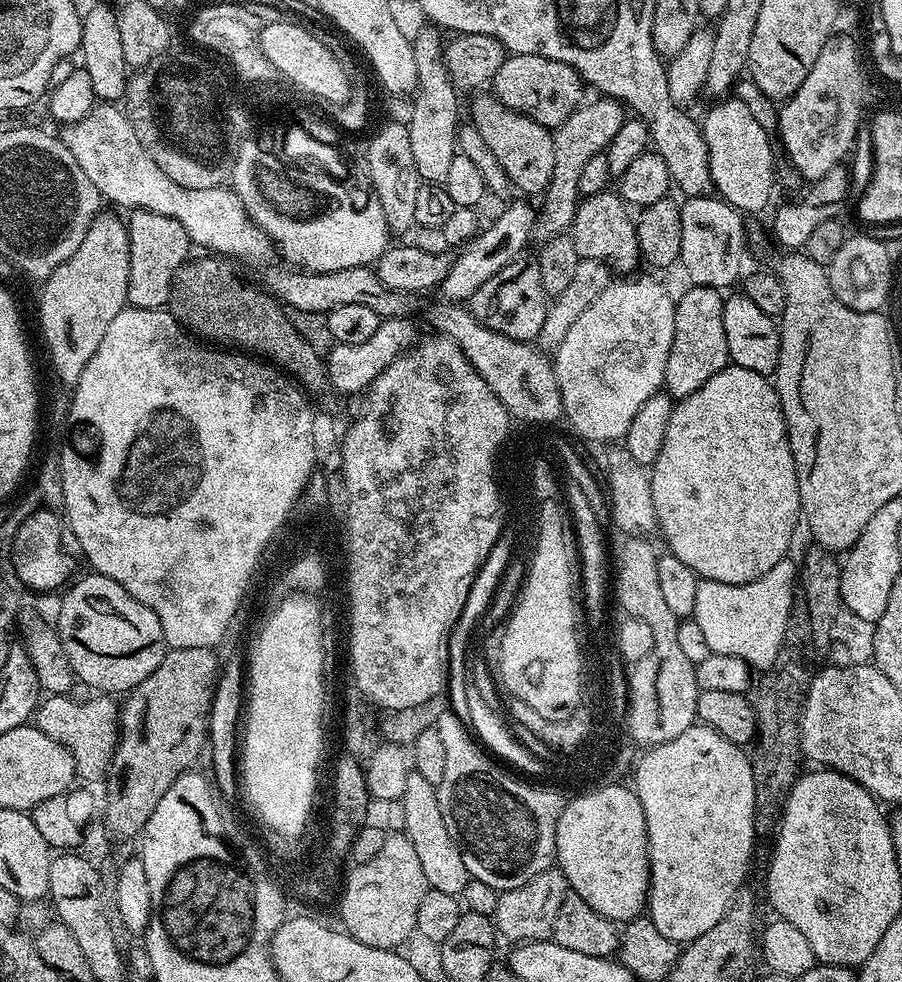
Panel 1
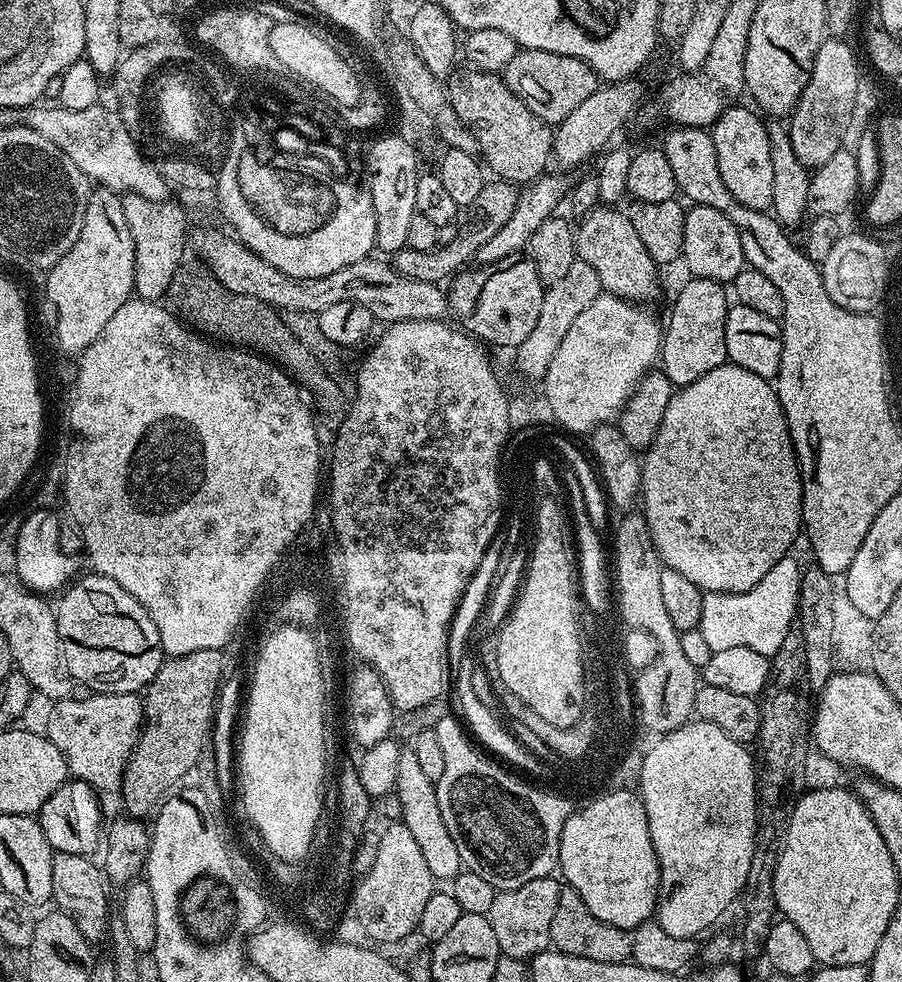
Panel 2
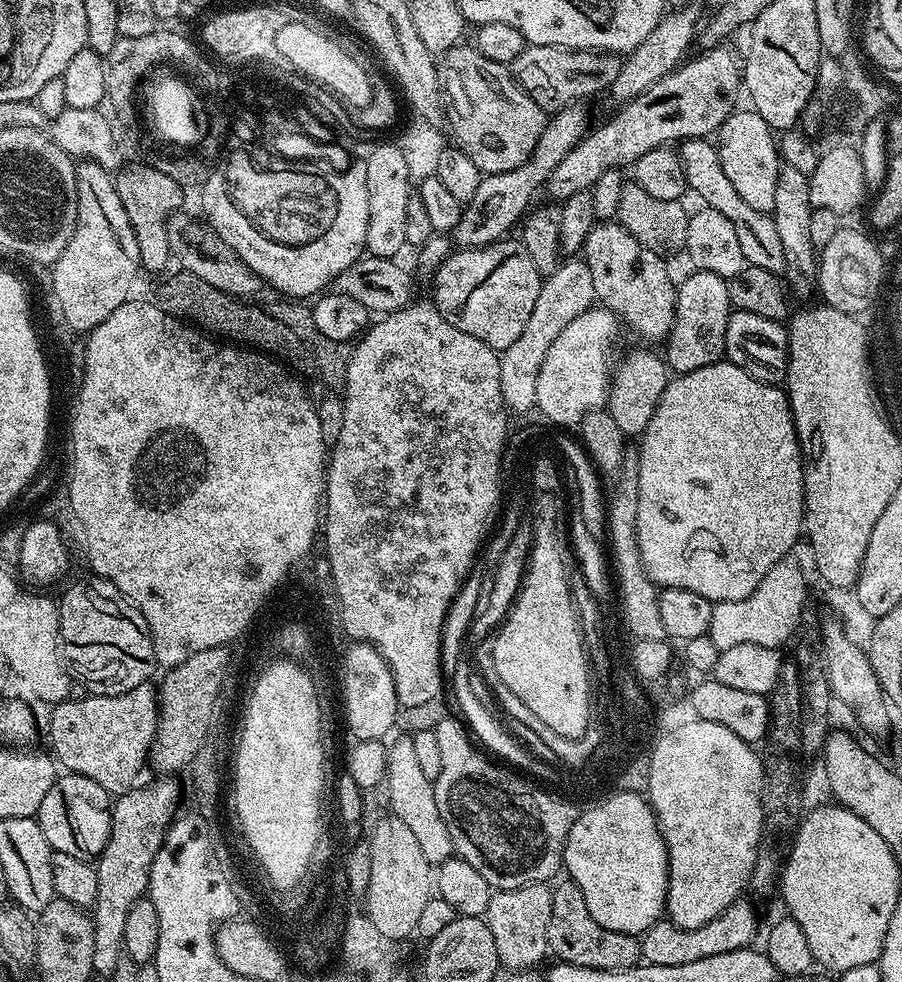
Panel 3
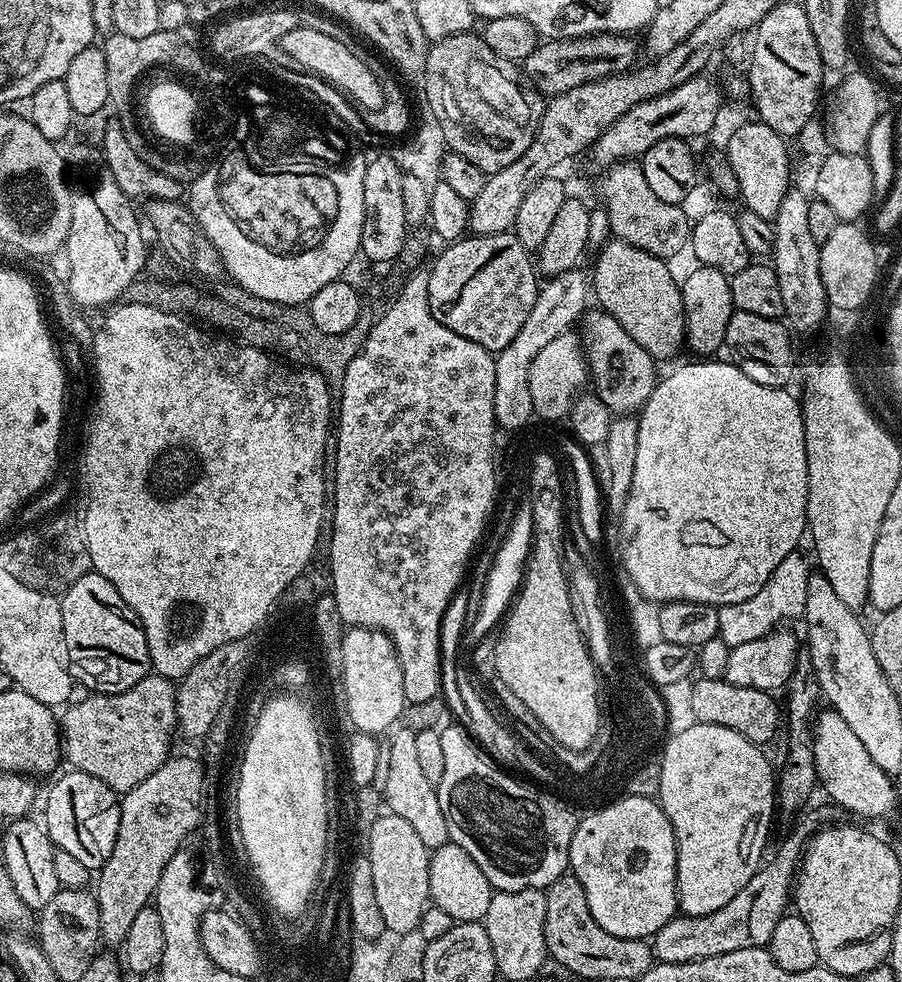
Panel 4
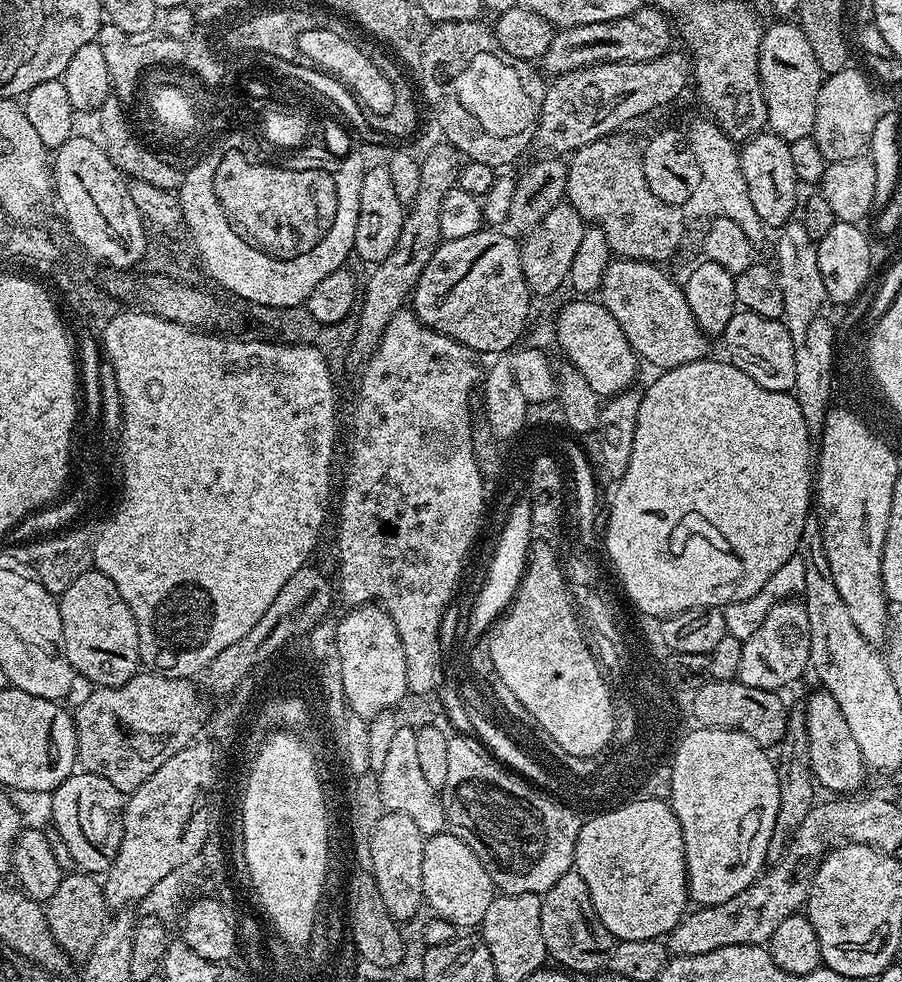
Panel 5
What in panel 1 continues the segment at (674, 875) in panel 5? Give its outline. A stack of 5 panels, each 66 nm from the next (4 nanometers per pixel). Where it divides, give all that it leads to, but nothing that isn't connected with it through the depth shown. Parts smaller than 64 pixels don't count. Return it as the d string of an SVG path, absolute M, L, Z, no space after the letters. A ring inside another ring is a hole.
M610 783L597 787L593 796L584 796L576 804L565 803L556 823L555 863L564 871L571 891L594 906L598 914L608 920L627 922L645 911L648 903L648 883L650 882L650 862L648 861L648 831L646 818L631 787L623 788L623 783Z

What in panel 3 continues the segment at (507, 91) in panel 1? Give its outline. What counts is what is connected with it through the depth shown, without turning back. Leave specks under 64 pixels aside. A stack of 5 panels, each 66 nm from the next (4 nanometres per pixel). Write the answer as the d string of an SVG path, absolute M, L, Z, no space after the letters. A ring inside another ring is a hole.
M528 44L510 65L518 83L546 114L555 114L587 96L607 91L618 76L621 59L611 53L587 52L585 48L559 48Z

